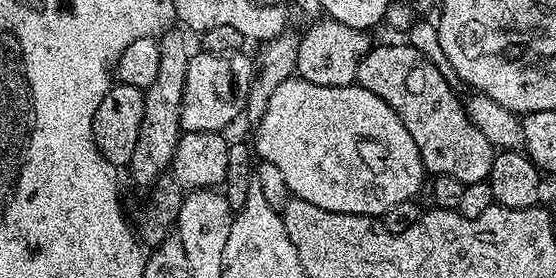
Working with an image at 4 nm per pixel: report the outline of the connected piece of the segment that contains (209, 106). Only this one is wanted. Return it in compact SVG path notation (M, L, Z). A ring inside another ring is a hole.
M243 53L234 55L191 55L189 73L185 73L185 93L181 105L180 128L183 131L226 132L227 126L240 118L247 104L251 83L256 80L256 64Z

